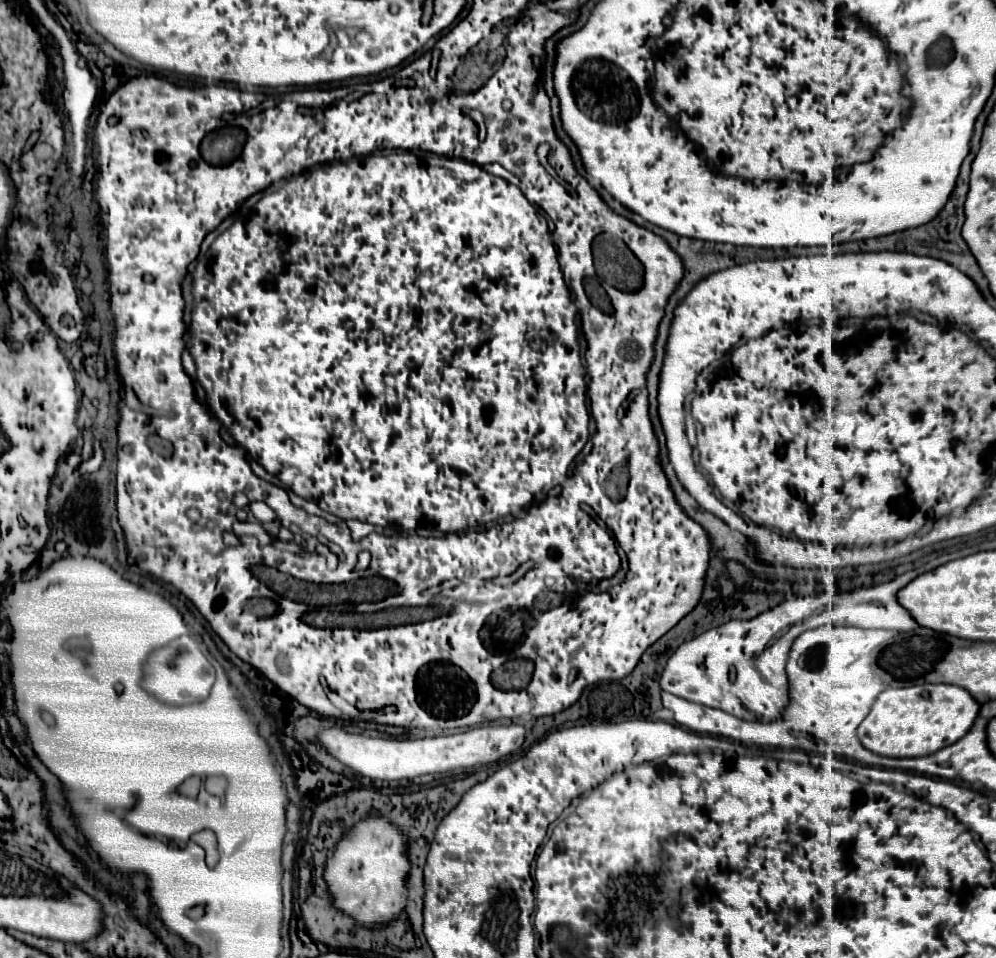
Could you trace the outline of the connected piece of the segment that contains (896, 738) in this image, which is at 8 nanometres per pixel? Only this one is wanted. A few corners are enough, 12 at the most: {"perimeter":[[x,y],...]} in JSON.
{"perimeter":[[957,685],[885,689],[857,737],[883,757],[959,741],[979,703]]}

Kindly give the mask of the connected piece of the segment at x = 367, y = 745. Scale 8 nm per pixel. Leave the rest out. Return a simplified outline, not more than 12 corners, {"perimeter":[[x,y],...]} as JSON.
{"perimeter":[[521,725],[385,741],[321,733],[323,747],[371,779],[493,763],[523,745]]}

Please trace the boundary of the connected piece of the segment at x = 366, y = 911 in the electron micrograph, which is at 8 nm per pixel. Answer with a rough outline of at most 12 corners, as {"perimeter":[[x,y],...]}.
{"perimeter":[[367,817],[325,879],[335,907],[381,927],[403,907],[405,831]]}

